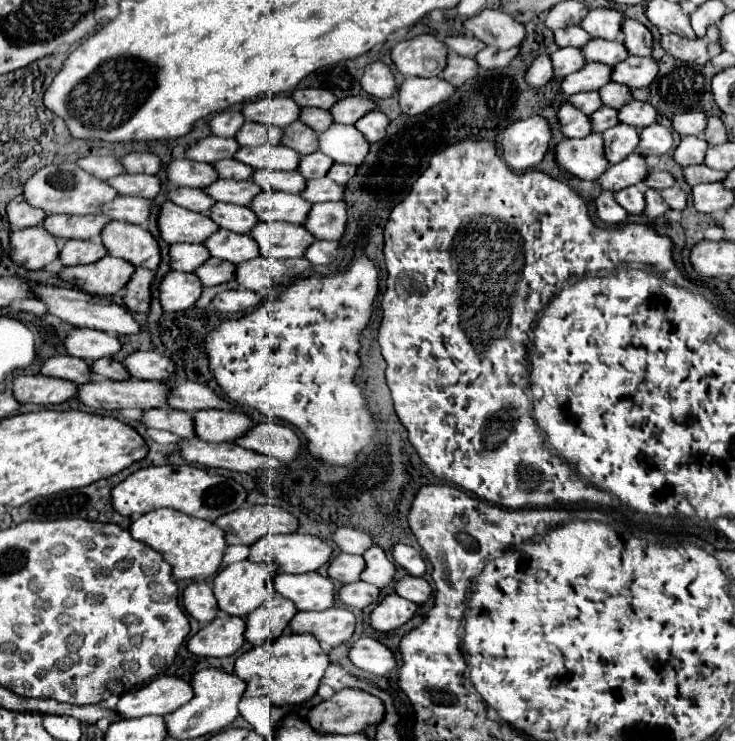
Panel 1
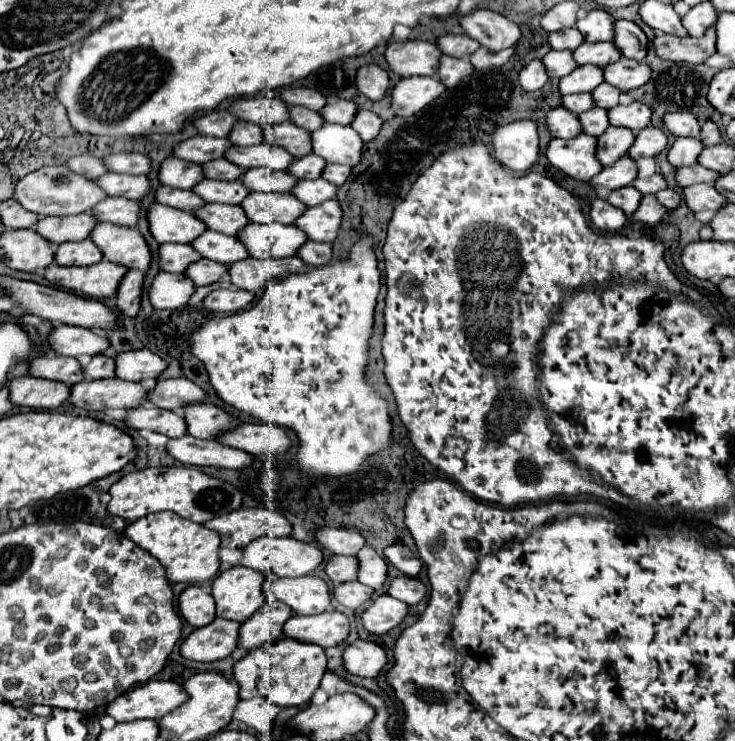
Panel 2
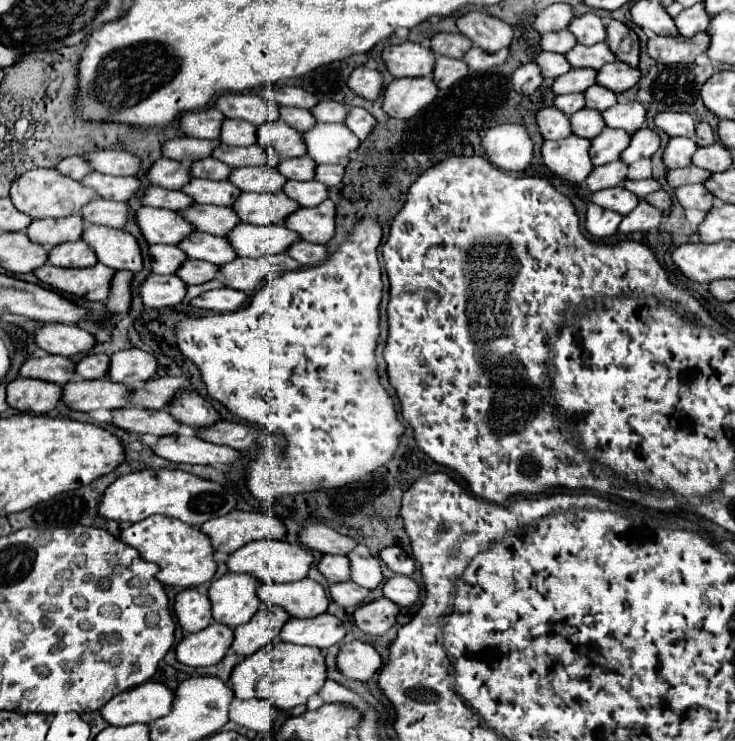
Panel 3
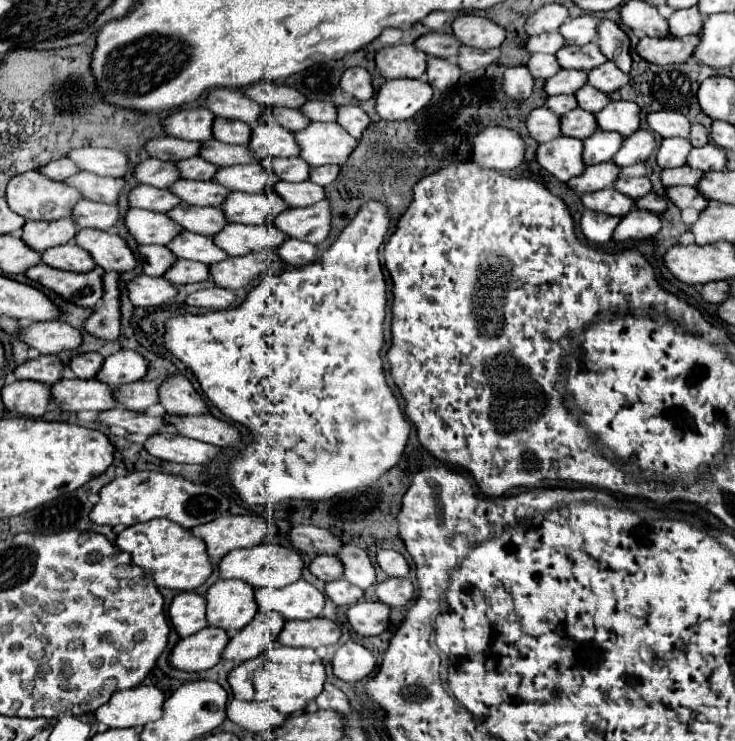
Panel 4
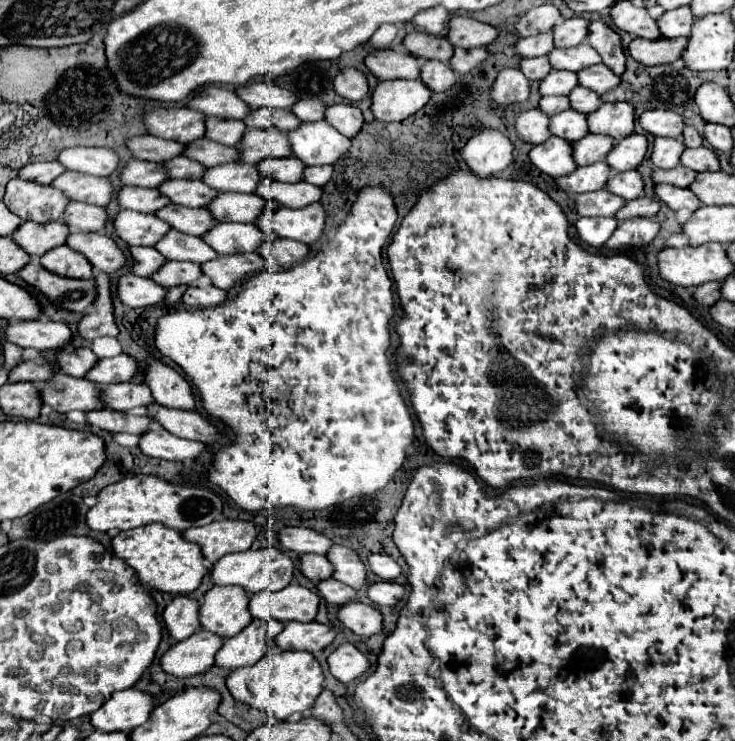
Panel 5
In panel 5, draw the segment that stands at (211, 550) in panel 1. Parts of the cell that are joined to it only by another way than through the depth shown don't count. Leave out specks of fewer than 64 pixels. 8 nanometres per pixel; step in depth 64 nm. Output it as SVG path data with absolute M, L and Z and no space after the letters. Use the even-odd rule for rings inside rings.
M150 524L144 528L132 528L132 532L120 532L112 538L112 552L136 572L140 584L158 592L176 596L192 594L208 574L208 570L202 566L204 558L200 546L188 544L182 532L170 532L162 524Z

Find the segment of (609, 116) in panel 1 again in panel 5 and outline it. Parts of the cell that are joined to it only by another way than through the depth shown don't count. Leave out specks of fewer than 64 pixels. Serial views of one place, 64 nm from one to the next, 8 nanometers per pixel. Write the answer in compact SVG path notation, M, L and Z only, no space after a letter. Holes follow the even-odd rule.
M564 110L556 116L550 116L550 134L564 138L564 140L580 140L588 134L588 126L584 124L584 114L576 112L576 110Z

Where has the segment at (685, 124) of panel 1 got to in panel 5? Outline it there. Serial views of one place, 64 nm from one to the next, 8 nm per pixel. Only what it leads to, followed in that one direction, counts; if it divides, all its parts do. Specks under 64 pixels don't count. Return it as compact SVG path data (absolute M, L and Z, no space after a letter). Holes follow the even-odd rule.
M648 110L642 112L638 122L646 132L652 136L668 136L668 138L682 138L684 122L682 116L670 110Z

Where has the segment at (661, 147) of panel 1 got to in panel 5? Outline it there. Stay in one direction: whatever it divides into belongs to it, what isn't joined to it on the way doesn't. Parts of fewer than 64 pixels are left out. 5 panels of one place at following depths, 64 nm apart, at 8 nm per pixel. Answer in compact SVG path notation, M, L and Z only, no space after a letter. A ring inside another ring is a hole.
M630 134L630 136L614 142L612 150L606 156L606 164L616 172L634 170L646 156L646 148L648 148L646 136Z

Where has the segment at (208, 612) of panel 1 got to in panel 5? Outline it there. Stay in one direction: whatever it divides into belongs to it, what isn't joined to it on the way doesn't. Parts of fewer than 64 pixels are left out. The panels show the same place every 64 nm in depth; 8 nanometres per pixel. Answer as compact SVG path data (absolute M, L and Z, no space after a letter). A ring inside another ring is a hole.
M176 596L162 612L164 628L172 640L180 642L200 630L198 624L200 604L188 596Z

